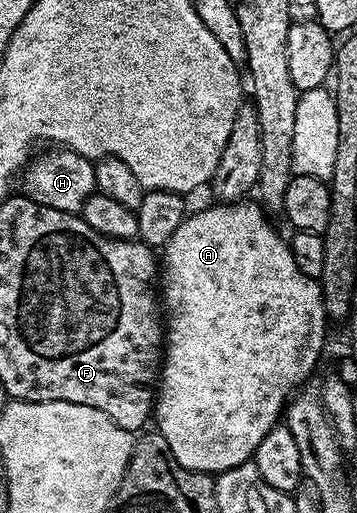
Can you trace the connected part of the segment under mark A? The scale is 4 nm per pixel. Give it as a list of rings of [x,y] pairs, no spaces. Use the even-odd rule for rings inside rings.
[[[217,201],[212,205],[214,207],[205,207],[202,211],[186,214],[185,220],[179,225],[179,229],[175,229],[175,233],[171,233],[171,237],[165,243],[163,248],[163,283],[165,279],[165,291],[163,287],[163,362],[161,364],[161,378],[155,396],[155,427],[161,432],[161,436],[167,441],[167,445],[171,449],[171,453],[175,457],[175,461],[179,461],[179,465],[183,465],[192,471],[203,471],[206,473],[220,473],[231,469],[235,465],[250,462],[253,454],[259,449],[259,441],[263,441],[263,437],[267,437],[267,433],[275,426],[278,426],[279,420],[282,418],[283,412],[286,410],[287,400],[308,380],[308,375],[317,367],[317,362],[321,359],[321,350],[325,347],[325,326],[327,320],[325,318],[325,306],[323,305],[323,297],[321,296],[321,284],[316,279],[307,277],[307,273],[302,273],[299,265],[295,265],[295,257],[291,257],[291,249],[288,242],[269,224],[269,219],[264,215],[260,202],[254,201]]]

